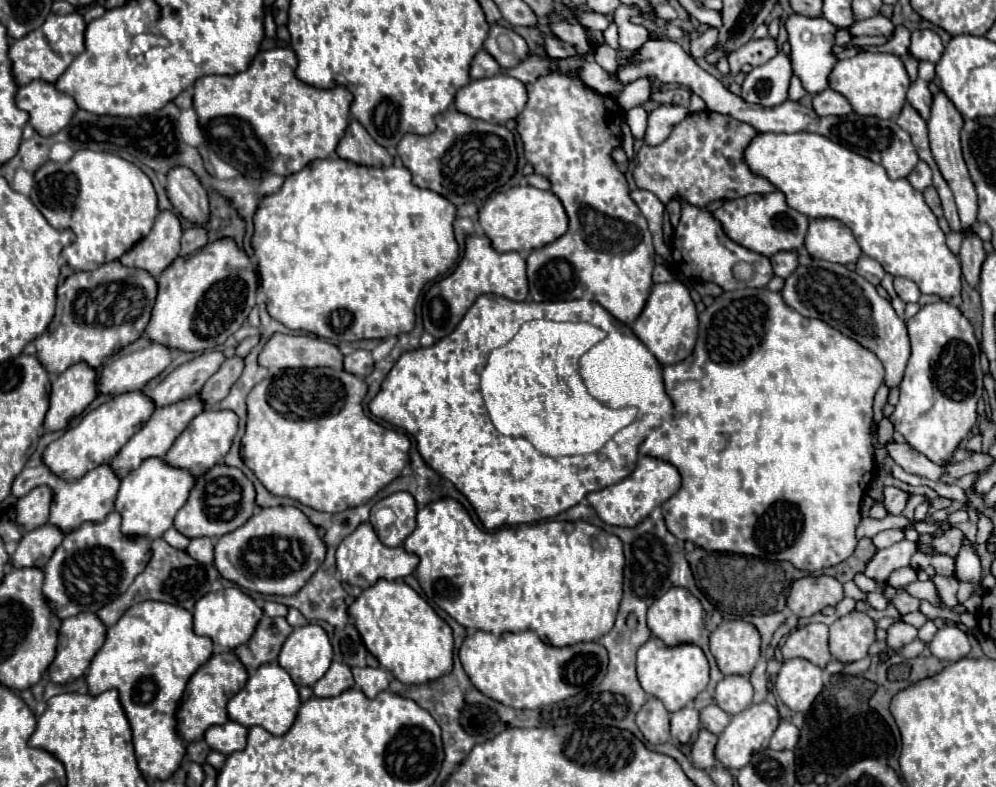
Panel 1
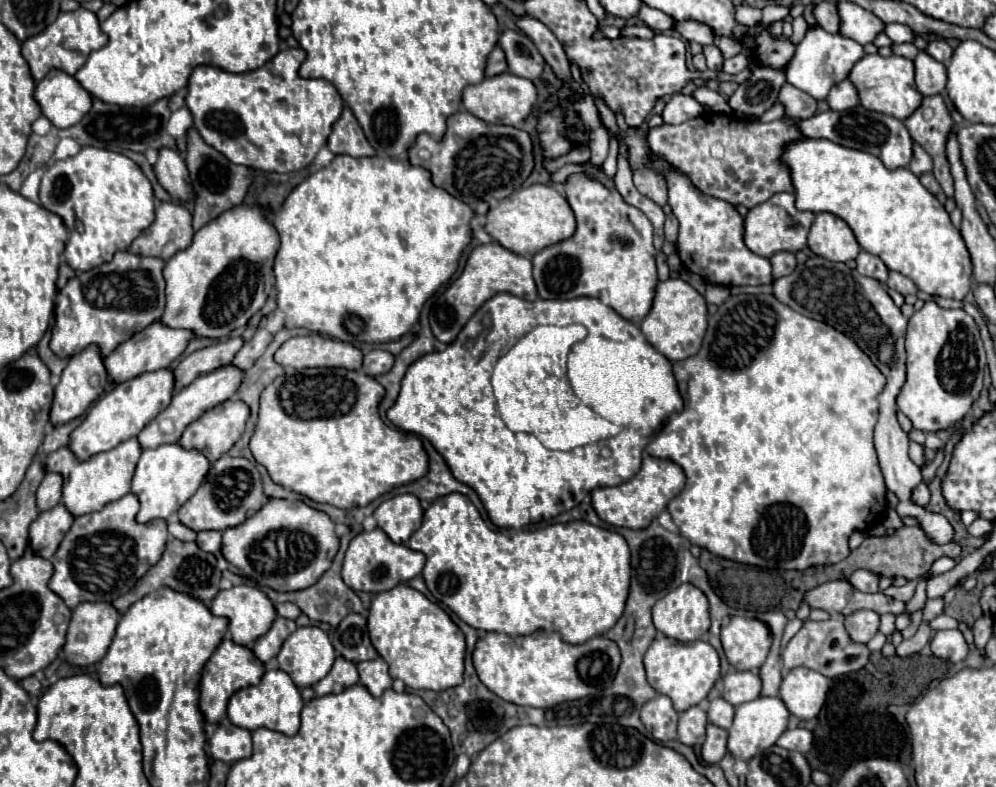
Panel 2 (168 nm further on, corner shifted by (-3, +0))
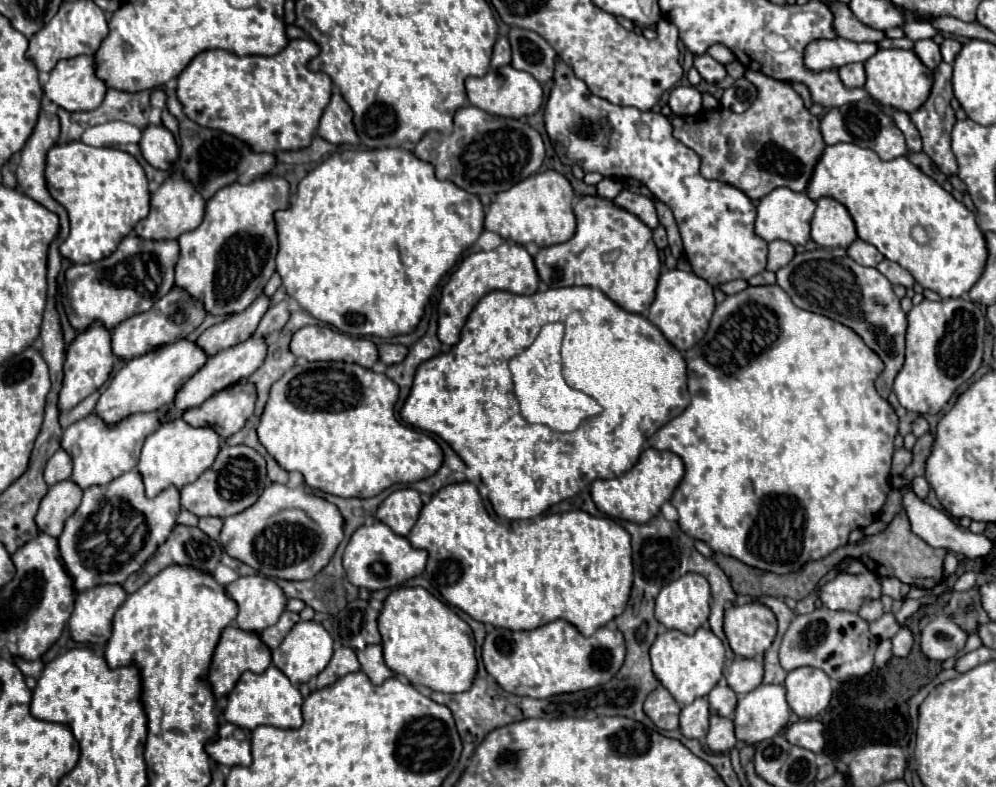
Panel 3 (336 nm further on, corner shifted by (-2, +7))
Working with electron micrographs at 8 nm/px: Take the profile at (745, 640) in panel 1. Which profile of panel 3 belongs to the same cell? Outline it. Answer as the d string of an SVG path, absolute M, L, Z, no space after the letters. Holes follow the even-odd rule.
M762 603L732 605L724 611L724 633L740 657L760 657L776 637L776 617Z

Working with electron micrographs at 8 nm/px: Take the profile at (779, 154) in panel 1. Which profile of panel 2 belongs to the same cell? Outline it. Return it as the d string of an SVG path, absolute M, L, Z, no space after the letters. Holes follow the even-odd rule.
M799 136L787 142L783 146L779 162L785 164L791 172L795 188L795 206L799 210L809 210L815 214L831 212L843 218L853 230L853 234L859 236L859 246L863 250L879 256L889 270L901 272L903 276L911 278L915 286L927 294L963 300L963 296L971 290L973 268L959 230L953 228L945 208L931 192L923 188L923 184L915 174L911 174L911 170L897 168L891 172L873 154L851 150L825 138L807 138L807 136Z

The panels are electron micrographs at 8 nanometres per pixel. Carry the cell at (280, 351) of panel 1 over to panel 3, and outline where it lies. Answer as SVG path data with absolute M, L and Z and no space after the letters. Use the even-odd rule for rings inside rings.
M308 325L296 331L290 351L308 361L344 361L368 369L378 361L378 347L370 339L350 337L328 325Z

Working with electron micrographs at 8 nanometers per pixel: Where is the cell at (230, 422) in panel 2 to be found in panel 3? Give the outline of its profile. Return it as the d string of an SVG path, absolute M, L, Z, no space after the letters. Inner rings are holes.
M248 381L230 385L198 407L190 407L182 413L182 419L194 427L214 427L224 439L240 431L246 419L254 413L256 391Z

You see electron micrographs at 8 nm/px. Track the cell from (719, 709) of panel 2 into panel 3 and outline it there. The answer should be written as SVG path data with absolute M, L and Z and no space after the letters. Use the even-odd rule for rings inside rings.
M716 685L708 693L708 703L710 703L710 713L720 715L720 717L732 717L734 707L736 707L736 693L728 685Z

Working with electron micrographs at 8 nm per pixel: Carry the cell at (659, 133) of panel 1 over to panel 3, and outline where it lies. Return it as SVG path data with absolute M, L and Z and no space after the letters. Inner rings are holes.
M674 87L670 91L670 109L674 115L686 117L686 115L698 115L702 111L702 95L692 87Z

